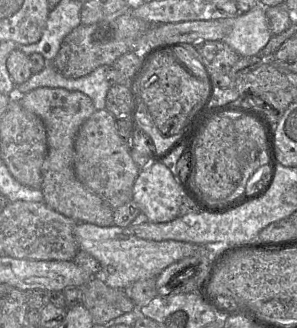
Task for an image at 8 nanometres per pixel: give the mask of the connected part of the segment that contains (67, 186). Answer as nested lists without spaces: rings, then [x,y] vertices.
[[[40,87],[18,95],[19,103],[44,123],[47,135],[47,155],[42,164],[42,187],[45,203],[56,212],[76,223],[90,223],[100,227],[114,225],[110,205],[87,189],[74,170],[74,144],[82,124],[95,112],[92,100],[82,92],[64,88]]]

